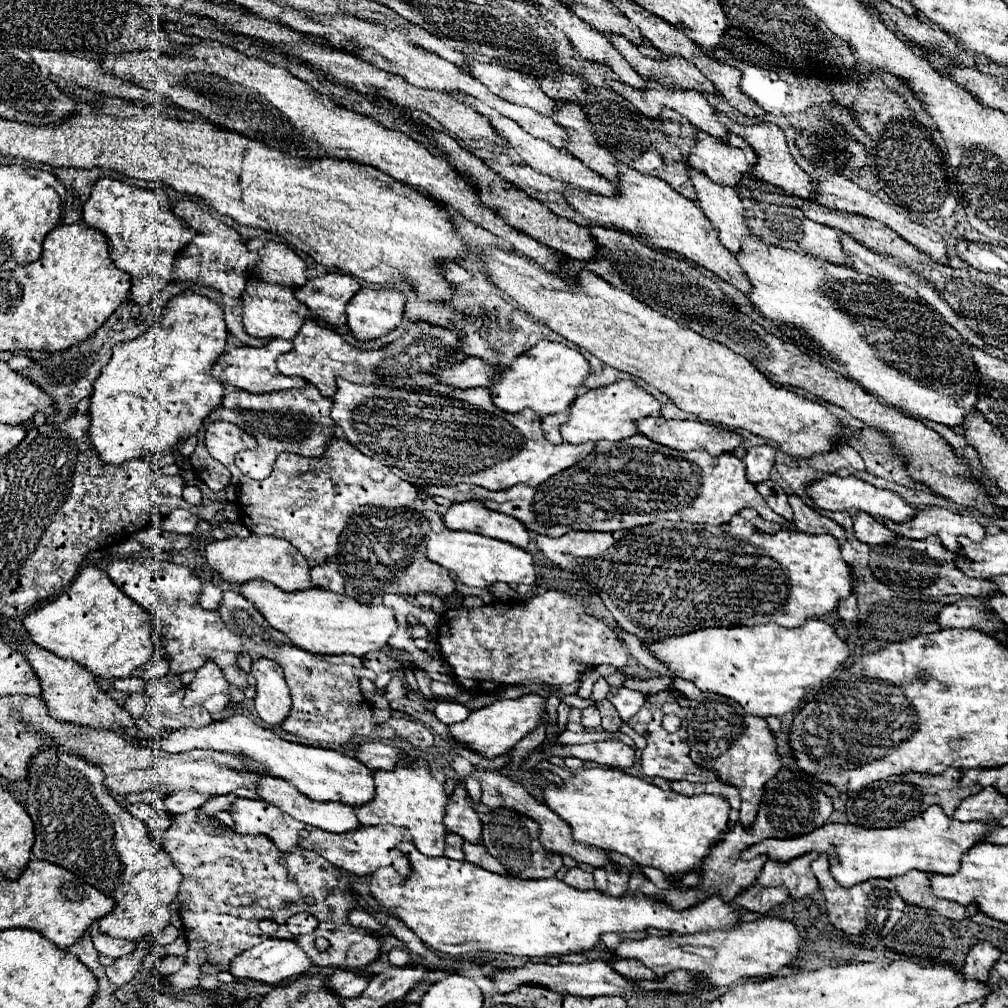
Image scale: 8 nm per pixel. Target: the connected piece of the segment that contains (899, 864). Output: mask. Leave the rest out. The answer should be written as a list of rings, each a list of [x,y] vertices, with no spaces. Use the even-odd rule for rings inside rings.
[[[928,808],[924,814],[916,816],[908,824],[900,828],[884,828],[884,830],[868,830],[852,824],[824,824],[804,836],[788,838],[788,840],[762,840],[752,844],[750,848],[740,852],[742,860],[752,860],[756,856],[768,856],[774,862],[788,862],[808,852],[826,854],[830,862],[832,878],[842,888],[852,888],[860,882],[872,878],[892,878],[910,870],[934,872],[934,874],[952,874],[960,868],[960,856],[968,852],[982,836],[994,830],[994,824],[976,824],[976,822],[960,822],[942,812],[942,808]]]

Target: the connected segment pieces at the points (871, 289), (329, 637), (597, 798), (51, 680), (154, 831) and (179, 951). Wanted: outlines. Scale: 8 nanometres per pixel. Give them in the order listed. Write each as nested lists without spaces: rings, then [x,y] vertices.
[[[750,236],[744,240],[744,250],[736,256],[742,270],[750,276],[750,302],[754,308],[770,322],[800,328],[808,338],[824,348],[826,356],[838,358],[846,374],[866,388],[866,392],[914,418],[926,418],[950,428],[962,426],[964,418],[976,412],[976,386],[980,384],[980,378],[970,346],[926,300],[910,298],[898,286],[860,274],[848,266],[840,268],[824,264],[824,260],[816,260],[814,256],[788,252]]]
[[[254,578],[240,586],[240,594],[248,598],[254,608],[268,620],[274,630],[286,634],[294,646],[312,654],[354,654],[364,656],[386,646],[398,624],[394,610],[386,606],[358,604],[356,600],[324,588],[310,588],[304,592],[284,592],[266,580]]]
[[[584,768],[572,774],[570,780],[564,780],[562,786],[546,784],[542,788],[544,804],[556,812],[564,822],[572,828],[572,838],[576,842],[586,842],[592,846],[598,846],[608,852],[618,852],[624,856],[630,856],[634,862],[642,866],[652,866],[662,870],[664,874],[678,874],[678,872],[690,872],[718,842],[720,832],[728,824],[728,812],[730,806],[724,798],[712,796],[712,794],[700,794],[700,796],[682,796],[674,790],[660,790],[658,786],[630,776],[616,768]]]
[[[24,642],[18,646],[18,650],[28,658],[30,666],[34,668],[36,676],[40,678],[42,684],[42,698],[48,704],[48,710],[52,712],[52,718],[58,718],[62,722],[74,724],[74,726],[90,726],[90,728],[102,728],[102,730],[112,730],[112,728],[132,728],[132,716],[124,712],[122,706],[118,706],[108,694],[104,694],[96,678],[86,668],[80,668],[74,660],[64,660],[48,650],[34,646],[32,642]]]
[[[128,804],[126,810],[144,822],[144,826],[148,828],[148,834],[152,840],[162,840],[164,832],[170,828],[170,816],[166,816],[166,812],[158,812],[148,804]]]
[[[180,935],[173,943],[165,946],[167,953],[175,956],[185,956],[188,952],[188,945],[185,936]]]

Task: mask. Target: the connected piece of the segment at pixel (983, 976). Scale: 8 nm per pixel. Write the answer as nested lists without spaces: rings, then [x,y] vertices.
[[[990,942],[976,944],[966,956],[962,976],[966,980],[980,980],[982,984],[986,984],[990,980],[990,970],[998,958],[1000,958],[1000,952]]]

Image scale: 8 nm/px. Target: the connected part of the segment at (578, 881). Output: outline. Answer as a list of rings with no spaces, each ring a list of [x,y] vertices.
[[[570,868],[564,876],[564,882],[576,890],[594,890],[594,878],[590,872],[584,872],[580,868]]]

